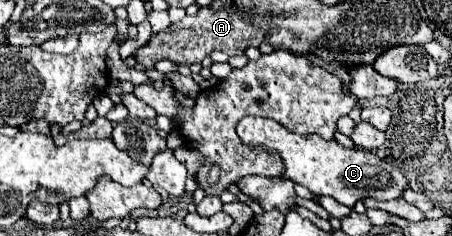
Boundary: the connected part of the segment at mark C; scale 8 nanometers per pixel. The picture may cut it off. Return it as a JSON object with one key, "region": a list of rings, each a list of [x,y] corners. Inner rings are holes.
{"region":[[[242,117],[238,121],[238,137],[248,145],[262,145],[270,151],[282,155],[286,163],[284,177],[308,187],[312,193],[330,195],[338,203],[346,207],[354,207],[356,201],[366,197],[374,197],[378,201],[390,201],[402,197],[408,189],[406,173],[398,171],[398,167],[380,159],[378,155],[358,149],[358,147],[342,147],[338,141],[326,141],[320,135],[298,135],[288,131],[284,125],[266,117]]]}

